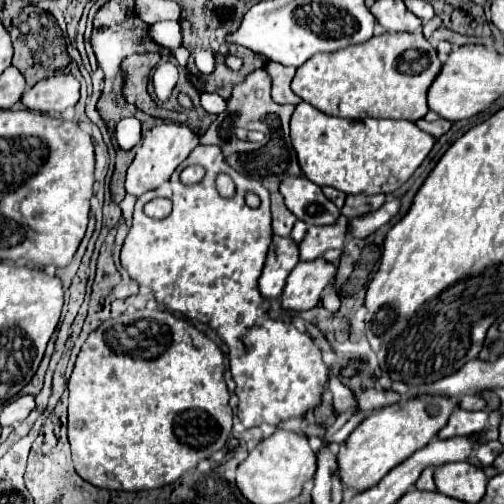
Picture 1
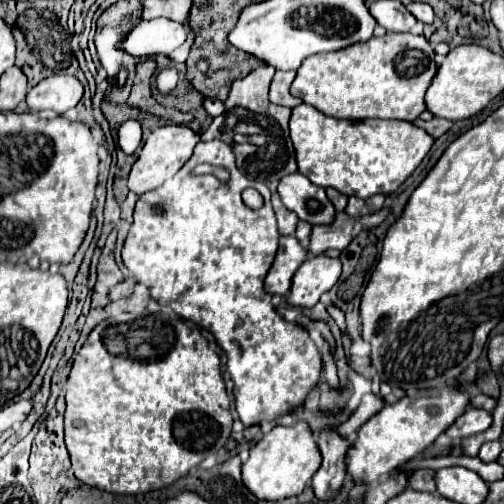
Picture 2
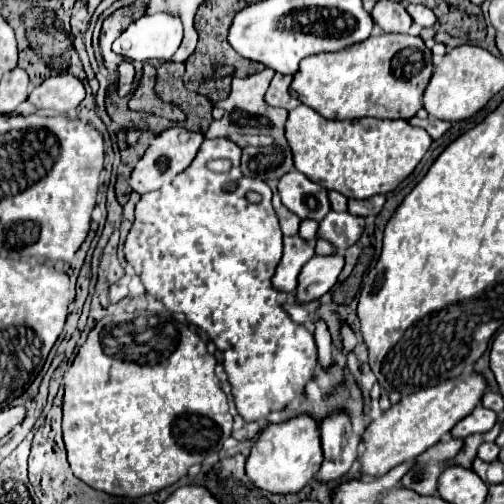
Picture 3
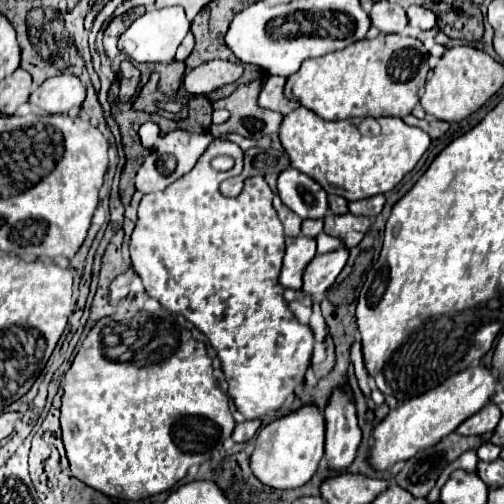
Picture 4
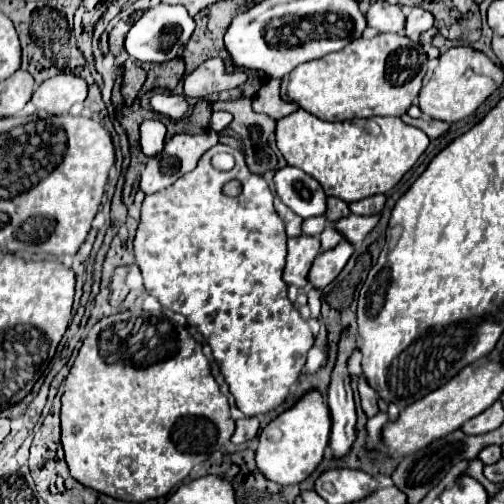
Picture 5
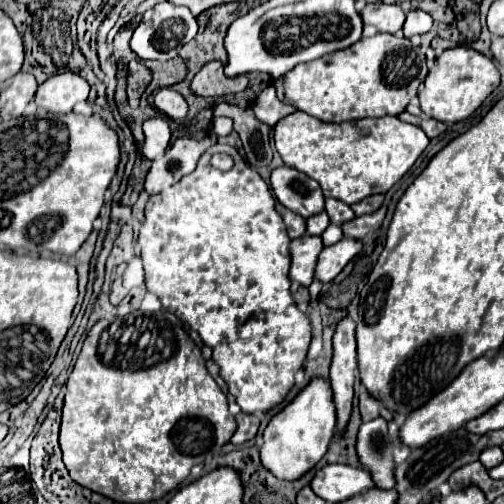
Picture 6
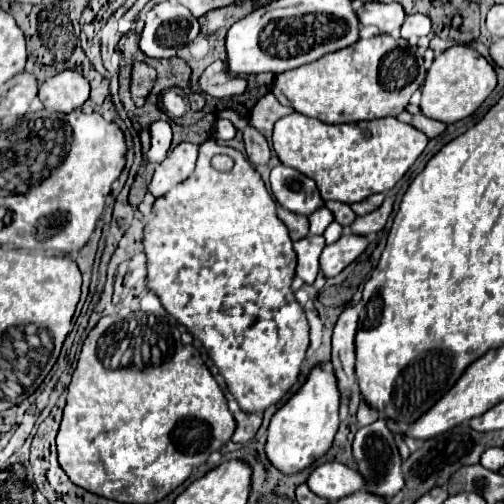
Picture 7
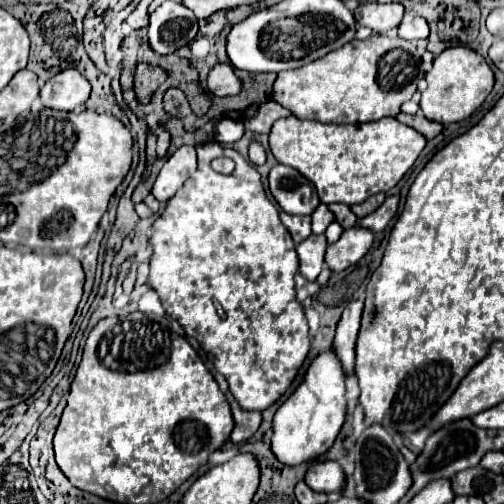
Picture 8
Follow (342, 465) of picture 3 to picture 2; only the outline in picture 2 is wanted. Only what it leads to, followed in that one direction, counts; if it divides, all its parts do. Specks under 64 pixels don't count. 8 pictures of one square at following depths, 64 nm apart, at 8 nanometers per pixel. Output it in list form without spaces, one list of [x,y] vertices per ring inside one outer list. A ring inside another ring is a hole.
[[[326,428],[320,434],[318,450],[322,454],[322,464],[312,478],[312,490],[318,500],[332,502],[338,496],[344,476],[346,476],[344,456],[348,448],[350,448],[350,440],[340,438],[336,430]]]

